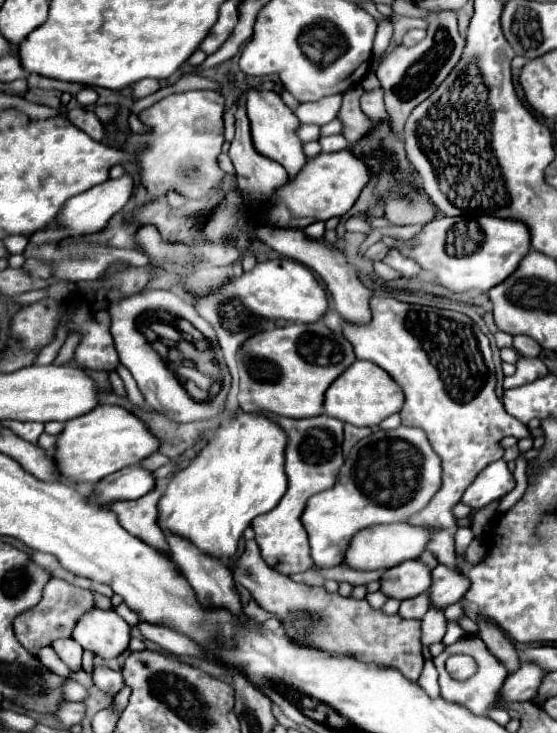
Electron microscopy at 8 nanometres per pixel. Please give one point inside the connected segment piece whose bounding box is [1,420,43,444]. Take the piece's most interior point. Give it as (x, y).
(30, 431)

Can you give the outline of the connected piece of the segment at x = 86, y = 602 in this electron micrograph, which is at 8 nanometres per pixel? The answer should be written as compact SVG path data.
M51 578L43 590L43 600L35 608L19 614L13 620L13 628L17 628L17 640L23 644L23 648L35 656L41 648L51 646L57 638L71 638L77 618L93 608L95 608L95 596L91 590L83 590L65 580Z

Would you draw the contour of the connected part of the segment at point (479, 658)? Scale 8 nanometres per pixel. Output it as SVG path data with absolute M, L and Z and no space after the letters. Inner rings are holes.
M463 636L459 638L455 644L447 646L437 658L433 658L435 666L437 666L437 672L439 672L439 686L441 686L441 698L445 698L447 702L453 702L453 704L461 704L465 708L469 708L471 712L475 714L485 714L489 708L495 706L497 702L497 692L501 688L501 684L505 682L507 678L507 670L505 666L487 650L487 646L481 642L481 638L477 636ZM451 654L467 654L471 658L475 658L477 662L477 672L467 678L467 680L455 680L449 676L449 672L445 670L445 660L451 656Z

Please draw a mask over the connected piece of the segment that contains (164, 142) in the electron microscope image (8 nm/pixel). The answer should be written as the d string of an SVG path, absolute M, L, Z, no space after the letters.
M189 90L165 96L139 114L141 122L153 126L153 134L129 134L125 152L137 154L141 164L141 186L137 202L149 202L169 188L185 198L201 198L223 178L217 156L223 146L223 96L215 90Z

